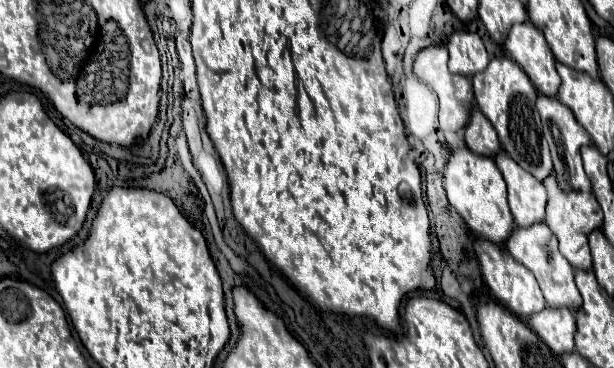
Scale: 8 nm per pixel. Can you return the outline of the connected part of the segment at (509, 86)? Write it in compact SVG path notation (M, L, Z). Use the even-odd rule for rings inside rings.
M502 56L490 60L488 68L474 76L474 96L476 106L484 112L484 116L492 122L492 126L498 132L502 148L534 178L544 180L552 172L552 160L550 160L550 148L542 134L542 122L538 116L538 110L534 108L538 92L530 84L530 78L514 60Z

